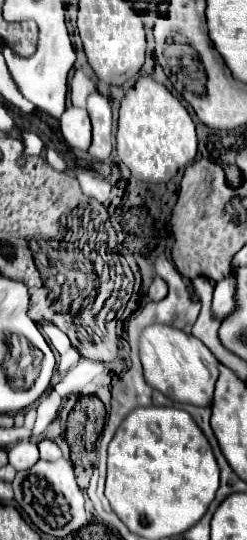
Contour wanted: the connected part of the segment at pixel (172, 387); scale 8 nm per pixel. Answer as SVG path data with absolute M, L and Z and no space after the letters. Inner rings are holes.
M151 324L139 338L139 350L145 380L151 388L163 392L173 402L177 400L181 404L193 404L201 408L213 404L213 390L219 378L221 362L201 340L167 324Z

